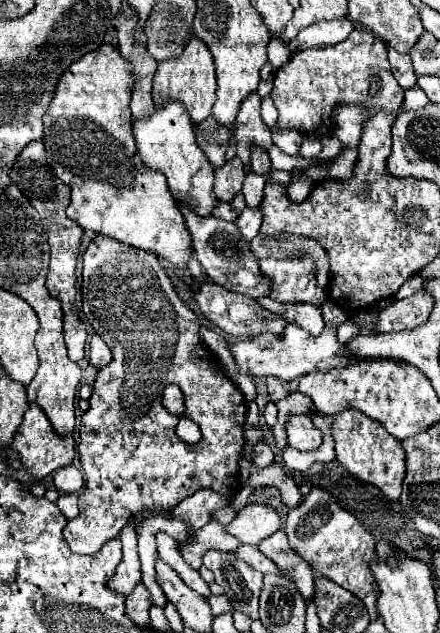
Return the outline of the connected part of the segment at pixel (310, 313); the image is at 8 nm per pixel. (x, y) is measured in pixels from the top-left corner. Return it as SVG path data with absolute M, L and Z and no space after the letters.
M262 297L262 299L258 299L258 305L266 307L266 311L274 311L276 315L286 317L288 323L294 323L294 325L302 327L310 335L320 335L320 331L324 329L322 311L318 307L308 305L308 303L282 305L282 303L278 303L278 301L270 299L270 297Z

